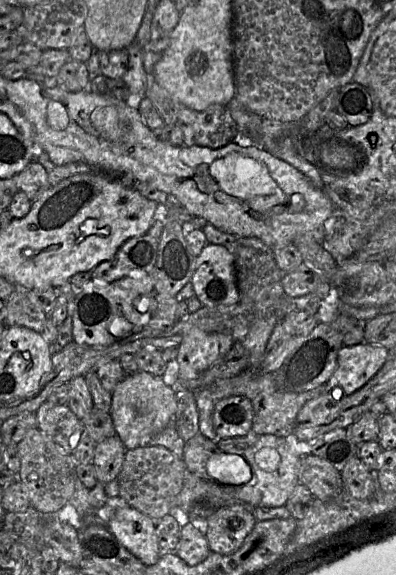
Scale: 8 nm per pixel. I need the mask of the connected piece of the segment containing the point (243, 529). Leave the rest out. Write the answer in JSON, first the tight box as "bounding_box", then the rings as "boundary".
{"bounding_box":[202,505,255,554],"boundary":[[[245,505],[220,507],[202,526],[210,552],[229,554],[237,550],[255,523],[252,510]]]}

